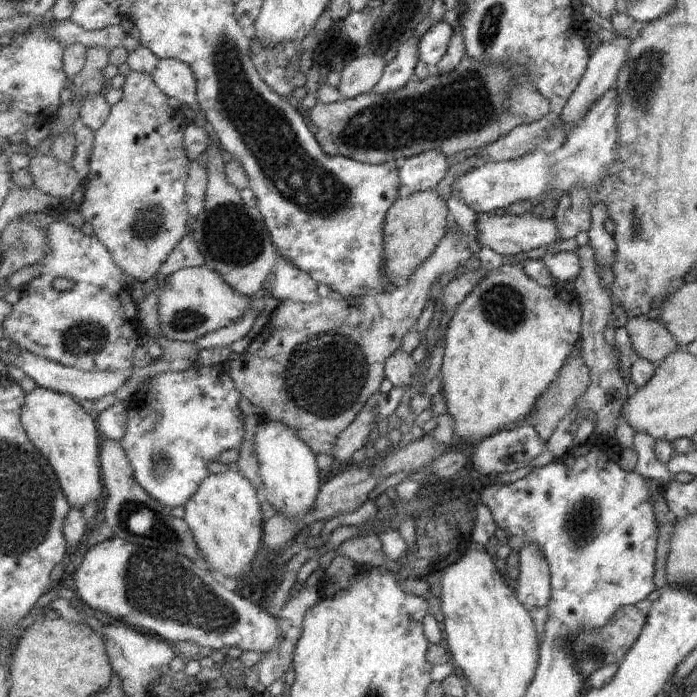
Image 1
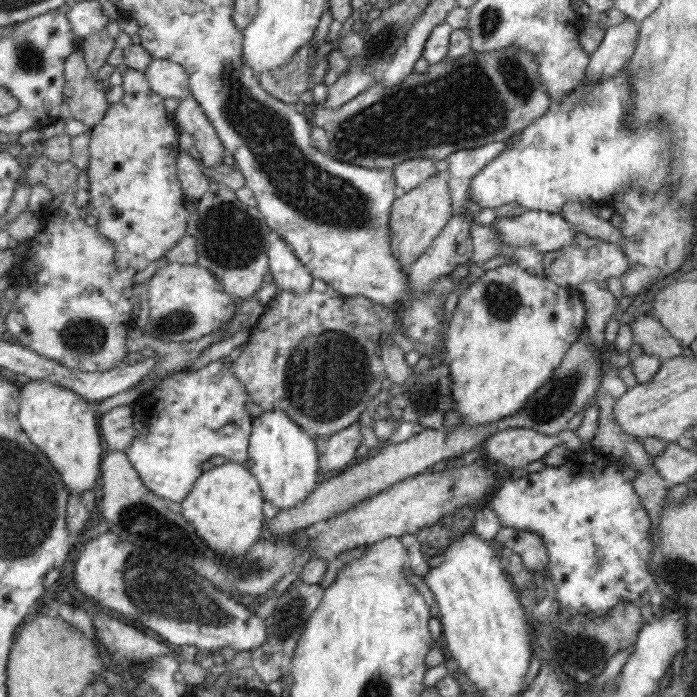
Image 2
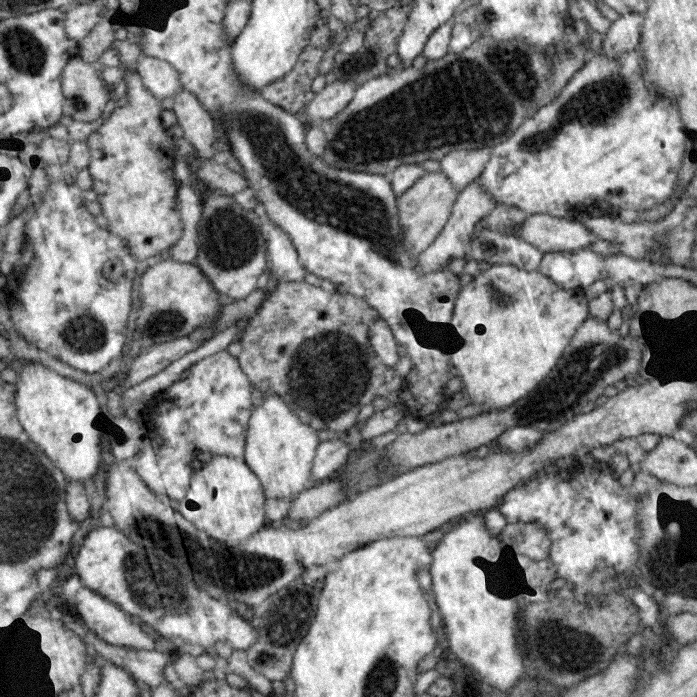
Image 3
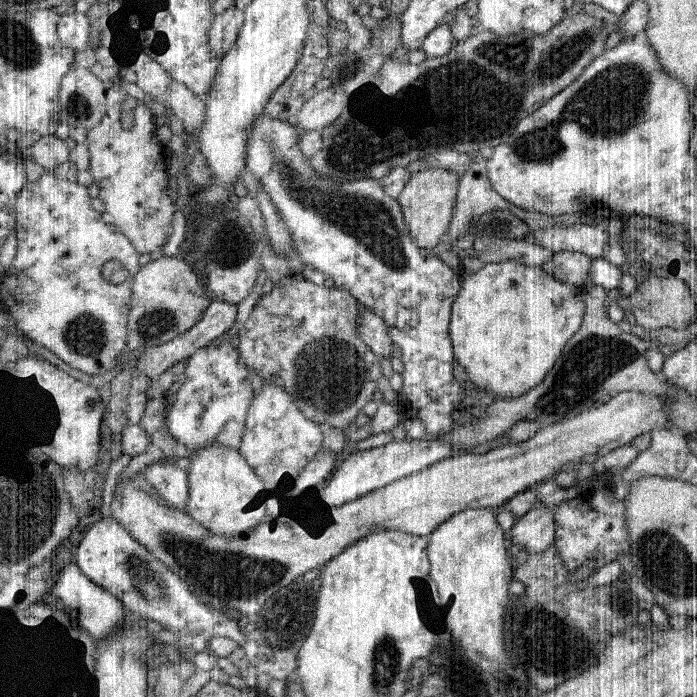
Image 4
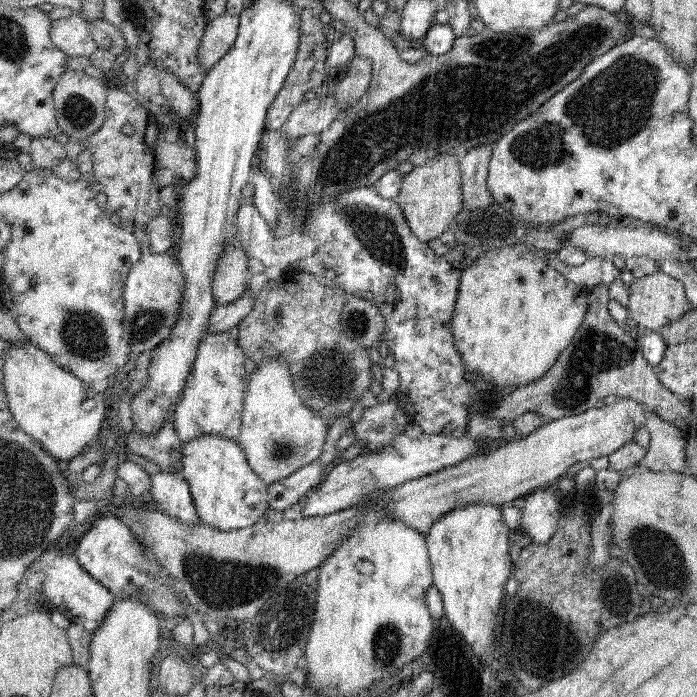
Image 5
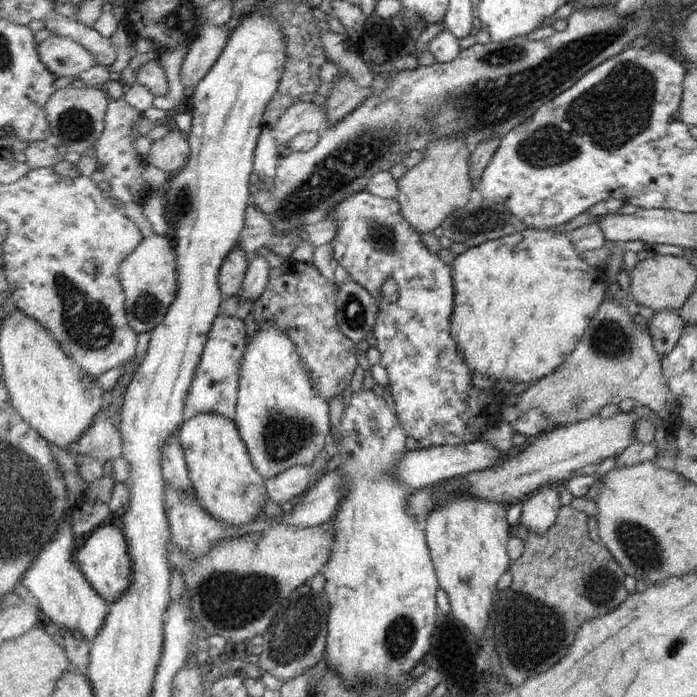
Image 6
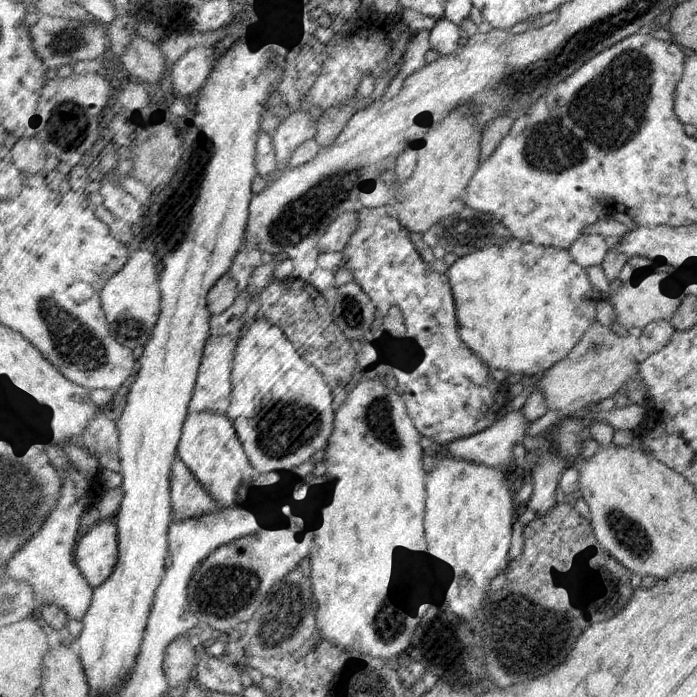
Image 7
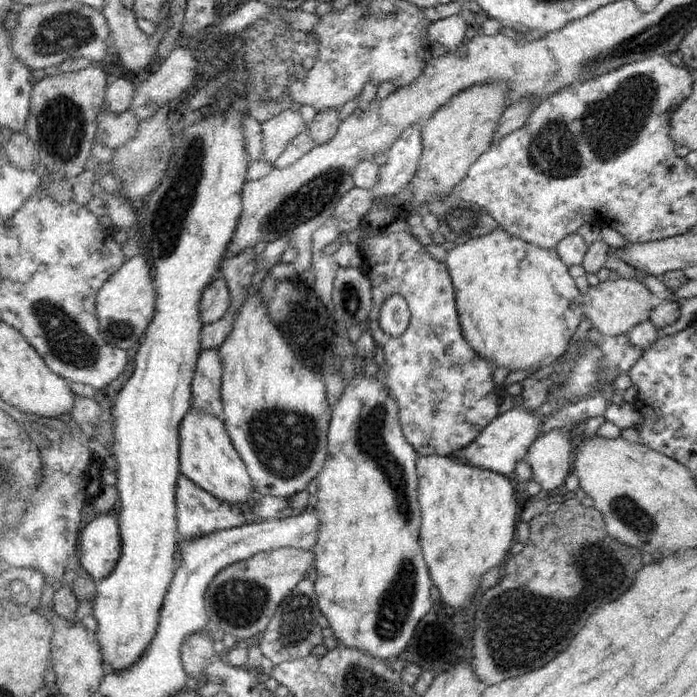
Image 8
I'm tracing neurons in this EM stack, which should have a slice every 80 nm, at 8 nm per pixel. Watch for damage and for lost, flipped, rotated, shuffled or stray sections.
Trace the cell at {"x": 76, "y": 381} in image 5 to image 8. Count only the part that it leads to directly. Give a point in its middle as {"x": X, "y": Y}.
{"x": 12, "y": 366}

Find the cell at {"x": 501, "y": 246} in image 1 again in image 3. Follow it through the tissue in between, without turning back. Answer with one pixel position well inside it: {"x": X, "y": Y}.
{"x": 553, "y": 235}

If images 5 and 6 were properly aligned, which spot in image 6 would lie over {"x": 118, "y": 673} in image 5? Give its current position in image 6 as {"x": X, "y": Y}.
{"x": 121, "y": 690}

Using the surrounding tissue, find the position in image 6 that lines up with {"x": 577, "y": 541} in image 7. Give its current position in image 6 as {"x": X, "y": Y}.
{"x": 576, "y": 542}

